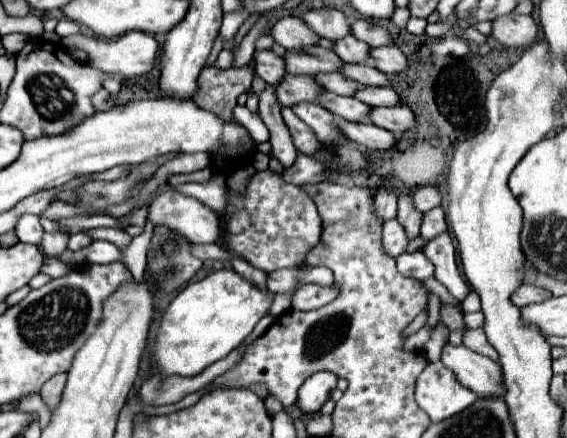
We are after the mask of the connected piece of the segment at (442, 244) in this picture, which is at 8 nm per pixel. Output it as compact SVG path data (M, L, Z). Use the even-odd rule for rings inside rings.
M443 233L435 239L431 239L423 253L429 257L429 261L435 265L435 279L447 287L447 291L453 297L462 302L469 295L469 283L461 275L457 261L455 261L455 247L449 233Z

